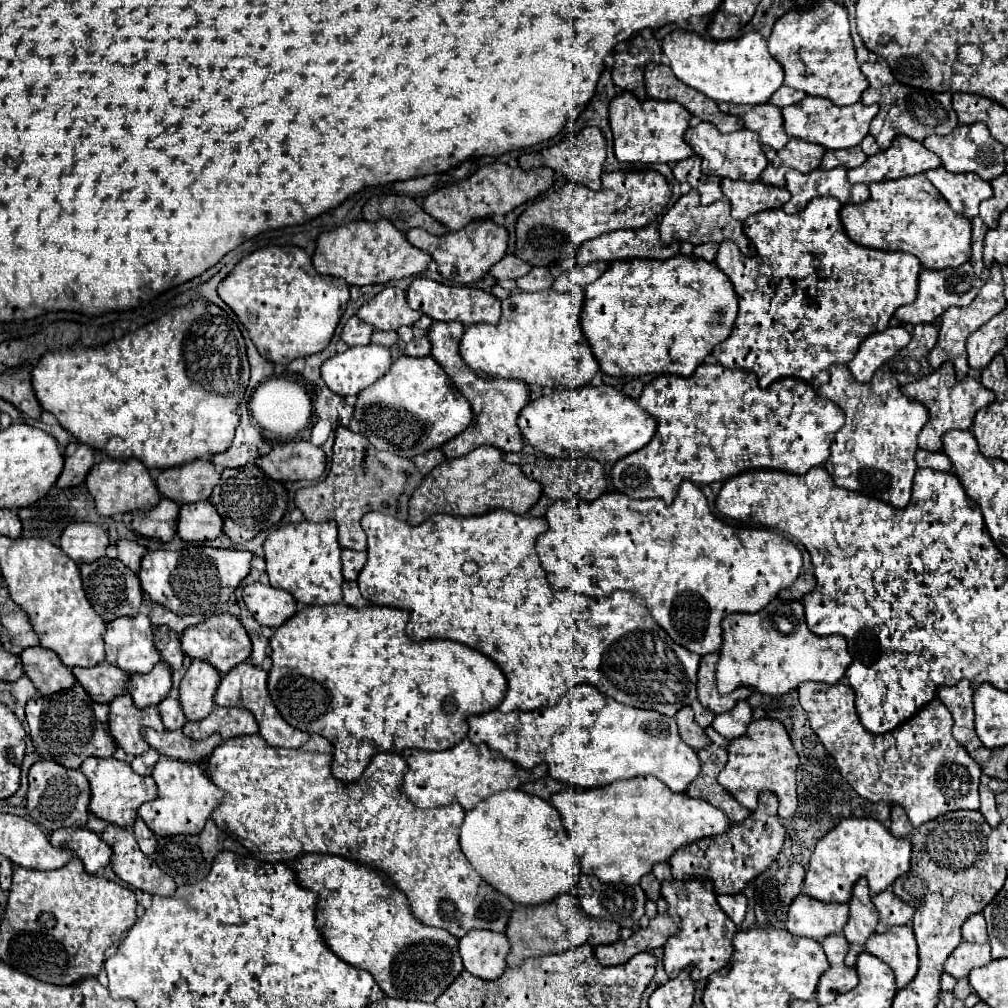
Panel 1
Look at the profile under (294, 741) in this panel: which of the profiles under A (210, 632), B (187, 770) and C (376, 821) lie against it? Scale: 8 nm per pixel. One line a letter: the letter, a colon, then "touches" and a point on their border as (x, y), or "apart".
A: touches (235, 666)
B: apart
C: touches (277, 746)

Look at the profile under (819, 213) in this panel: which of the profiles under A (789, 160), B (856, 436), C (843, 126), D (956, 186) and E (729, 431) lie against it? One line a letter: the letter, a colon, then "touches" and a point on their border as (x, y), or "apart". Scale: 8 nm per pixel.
A: apart
B: touches (829, 373)
C: apart
D: apart
E: touches (771, 382)

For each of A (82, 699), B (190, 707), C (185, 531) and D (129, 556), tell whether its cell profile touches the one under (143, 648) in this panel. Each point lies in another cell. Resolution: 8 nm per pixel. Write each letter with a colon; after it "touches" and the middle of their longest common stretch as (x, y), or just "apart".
A: apart
B: apart
C: apart
D: apart

